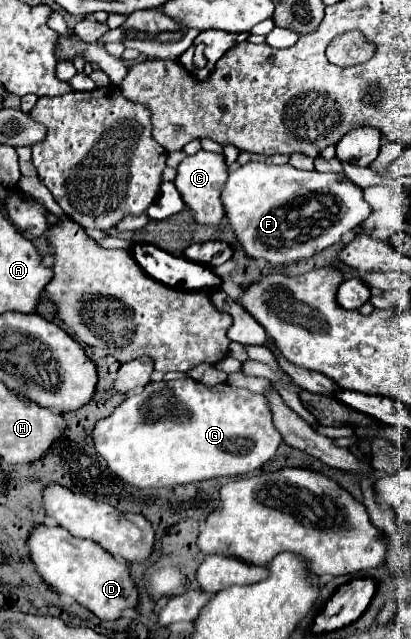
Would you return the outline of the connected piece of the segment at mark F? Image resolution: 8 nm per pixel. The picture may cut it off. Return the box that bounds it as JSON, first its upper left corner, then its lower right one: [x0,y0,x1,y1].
[221,163,371,265]

